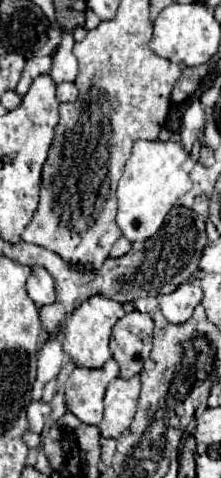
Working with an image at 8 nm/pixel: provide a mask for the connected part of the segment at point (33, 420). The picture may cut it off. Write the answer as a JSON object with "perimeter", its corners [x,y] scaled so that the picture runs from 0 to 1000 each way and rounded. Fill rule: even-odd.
{"perimeter":[[[145,841],[127,849],[127,900],[181,908],[199,895],[199,879],[226,866],[226,849],[199,841]]]}

